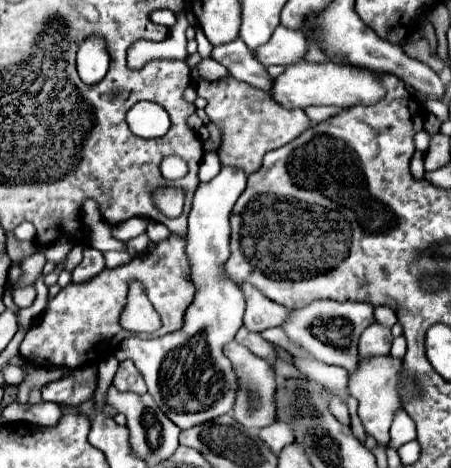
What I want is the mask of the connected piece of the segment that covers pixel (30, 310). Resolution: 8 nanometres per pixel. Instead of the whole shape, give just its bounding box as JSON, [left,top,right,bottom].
[17,277,47,331]

